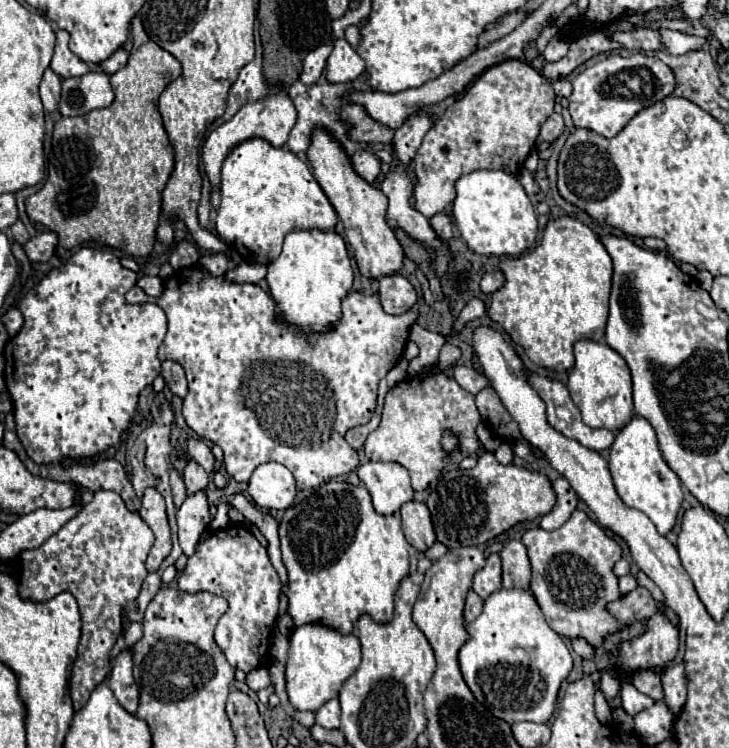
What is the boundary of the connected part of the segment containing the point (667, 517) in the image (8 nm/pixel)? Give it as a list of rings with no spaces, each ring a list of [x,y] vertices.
[[[635,415],[615,435],[615,441],[611,445],[611,455],[609,455],[609,467],[611,467],[615,489],[623,499],[623,503],[643,511],[653,521],[657,531],[665,537],[677,523],[677,515],[683,503],[683,489],[677,473],[663,459],[655,431],[649,421]]]

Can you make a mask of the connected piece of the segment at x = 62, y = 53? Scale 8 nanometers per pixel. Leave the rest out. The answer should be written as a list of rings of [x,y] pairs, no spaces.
[[[63,29],[57,31],[57,45],[55,45],[55,53],[51,59],[51,69],[63,79],[79,77],[91,71],[91,67],[69,49],[69,33]]]

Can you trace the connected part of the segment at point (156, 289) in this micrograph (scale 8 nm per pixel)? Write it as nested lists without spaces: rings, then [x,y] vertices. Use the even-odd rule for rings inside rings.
[[[141,277],[137,285],[151,297],[159,297],[163,291],[163,281],[159,277]]]

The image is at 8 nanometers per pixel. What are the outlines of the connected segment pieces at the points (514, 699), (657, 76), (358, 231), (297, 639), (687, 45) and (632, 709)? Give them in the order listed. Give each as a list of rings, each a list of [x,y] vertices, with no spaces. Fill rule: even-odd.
[[[501,589],[495,591],[483,607],[483,613],[467,625],[471,639],[459,651],[459,665],[465,683],[473,691],[475,699],[485,705],[495,717],[517,723],[517,721],[533,721],[547,723],[555,711],[555,699],[561,683],[573,669],[573,659],[567,649],[567,643],[561,635],[557,635],[545,621],[537,601],[529,591],[523,589]]]
[[[617,53],[583,69],[573,79],[573,93],[569,97],[569,113],[575,127],[593,129],[603,137],[615,137],[641,109],[663,101],[673,93],[675,75],[655,55],[635,53],[621,57]]]
[[[323,129],[313,131],[311,147],[307,151],[307,157],[313,165],[315,177],[329,197],[331,205],[335,207],[339,219],[345,225],[345,235],[349,245],[353,247],[353,255],[357,261],[357,267],[365,279],[381,279],[387,275],[395,275],[403,267],[403,247],[399,245],[393,229],[387,225],[387,199],[385,195],[369,185],[365,179],[361,179],[353,167],[341,145]]]
[[[319,623],[297,627],[291,633],[289,657],[285,663],[287,695],[297,711],[319,711],[329,699],[339,695],[343,683],[357,671],[361,663],[361,645],[355,635],[341,635]]]
[[[659,29],[659,35],[661,35],[661,45],[665,47],[665,51],[673,55],[681,55],[691,49],[701,49],[701,45],[705,43],[703,39],[695,35],[683,35],[681,31],[671,31],[671,29]]]
[[[625,683],[621,687],[621,699],[623,699],[623,709],[629,713],[629,715],[637,715],[639,711],[647,709],[653,705],[653,699],[641,691],[637,691],[631,683]]]

